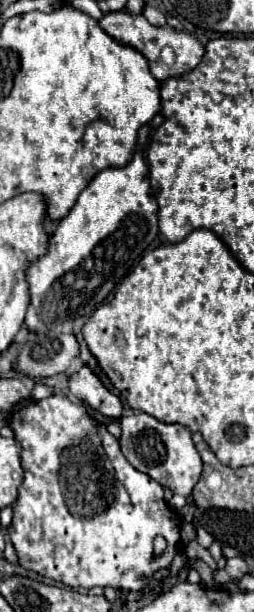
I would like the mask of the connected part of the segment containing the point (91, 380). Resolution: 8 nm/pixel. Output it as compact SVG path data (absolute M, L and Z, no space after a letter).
M83 366L73 378L69 378L69 390L71 394L77 394L81 402L101 412L103 416L107 418L121 416L121 410L123 410L121 400L115 394L111 394L87 366Z

